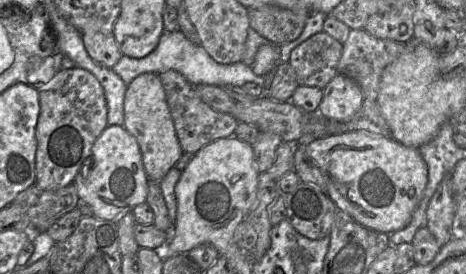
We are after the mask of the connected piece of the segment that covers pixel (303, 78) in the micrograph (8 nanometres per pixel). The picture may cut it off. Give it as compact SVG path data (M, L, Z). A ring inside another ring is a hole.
M322 31L296 46L288 63L296 73L299 85L323 89L338 73L342 44Z

